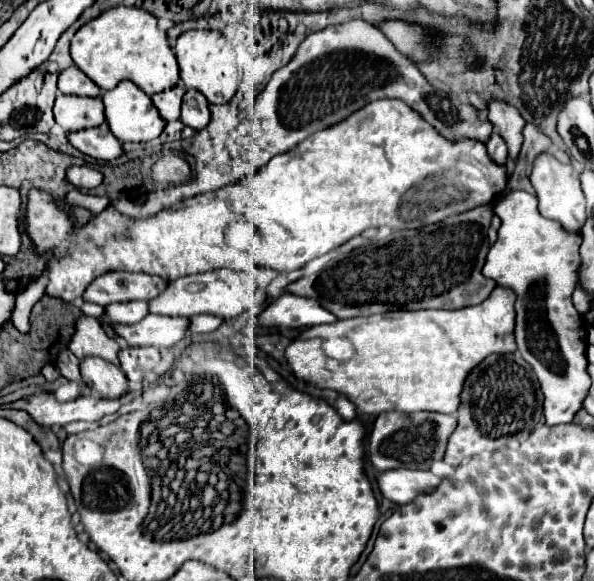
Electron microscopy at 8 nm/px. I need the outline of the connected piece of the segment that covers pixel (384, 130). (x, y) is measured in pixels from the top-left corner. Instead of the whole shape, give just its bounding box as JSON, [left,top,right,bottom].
[25,100,507,302]

